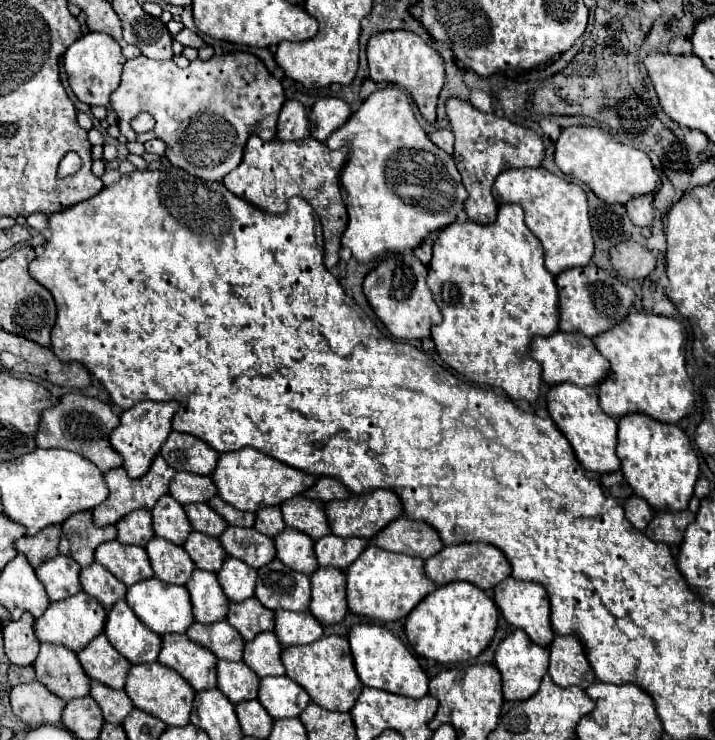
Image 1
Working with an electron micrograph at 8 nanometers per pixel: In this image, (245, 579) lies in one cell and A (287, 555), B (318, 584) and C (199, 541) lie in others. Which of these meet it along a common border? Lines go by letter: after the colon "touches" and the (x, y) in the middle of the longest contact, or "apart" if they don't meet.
A: apart
B: apart
C: touches (223, 563)

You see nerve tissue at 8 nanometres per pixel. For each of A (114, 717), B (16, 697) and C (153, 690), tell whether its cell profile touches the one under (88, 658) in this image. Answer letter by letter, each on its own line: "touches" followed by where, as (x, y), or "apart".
A: touches (107, 684)
B: apart
C: touches (127, 676)

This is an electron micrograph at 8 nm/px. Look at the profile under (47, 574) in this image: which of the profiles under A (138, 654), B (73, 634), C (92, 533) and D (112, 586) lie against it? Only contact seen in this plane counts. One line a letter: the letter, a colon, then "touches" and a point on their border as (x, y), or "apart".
A: apart
B: touches (66, 597)
C: touches (72, 558)
D: touches (79, 579)

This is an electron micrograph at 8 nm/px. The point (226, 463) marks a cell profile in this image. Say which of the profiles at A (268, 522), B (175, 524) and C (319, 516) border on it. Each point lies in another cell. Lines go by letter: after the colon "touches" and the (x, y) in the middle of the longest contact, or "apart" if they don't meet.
A: touches (266, 506)
B: apart
C: touches (291, 497)

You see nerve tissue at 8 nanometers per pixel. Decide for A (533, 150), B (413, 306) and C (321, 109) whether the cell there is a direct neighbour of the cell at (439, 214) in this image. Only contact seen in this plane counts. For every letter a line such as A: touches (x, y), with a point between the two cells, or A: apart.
A: touches (461, 180)
B: touches (393, 253)
C: touches (342, 125)

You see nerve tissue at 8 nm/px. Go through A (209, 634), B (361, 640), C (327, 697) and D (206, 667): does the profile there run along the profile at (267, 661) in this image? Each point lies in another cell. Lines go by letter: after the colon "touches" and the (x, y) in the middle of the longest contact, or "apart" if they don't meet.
A: touches (243, 650)
B: apart
C: touches (282, 661)
D: apart

